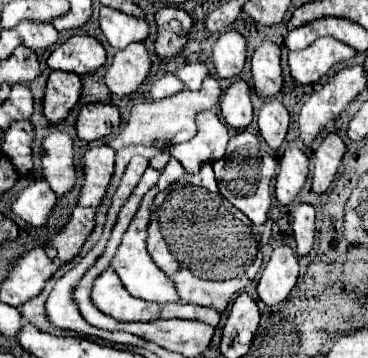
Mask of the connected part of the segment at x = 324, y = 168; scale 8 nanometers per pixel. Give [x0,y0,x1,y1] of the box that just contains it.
[311,131,345,193]

